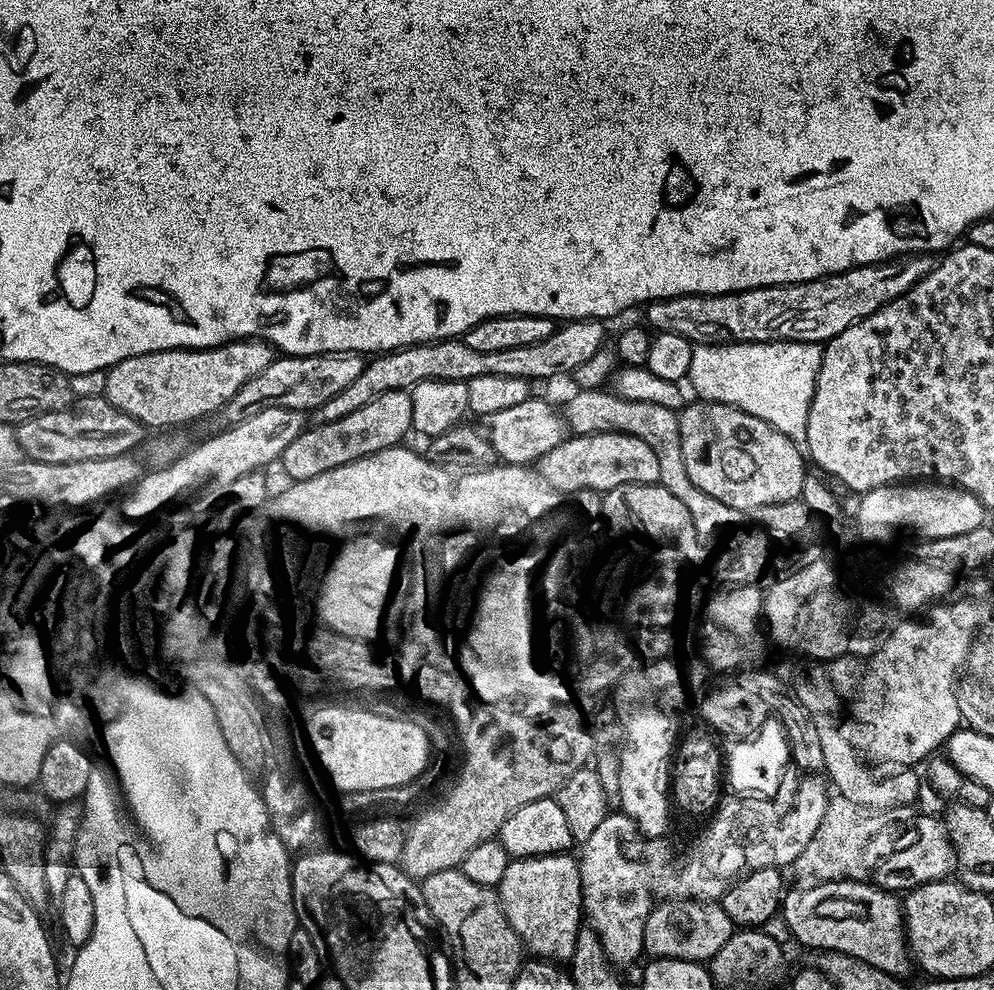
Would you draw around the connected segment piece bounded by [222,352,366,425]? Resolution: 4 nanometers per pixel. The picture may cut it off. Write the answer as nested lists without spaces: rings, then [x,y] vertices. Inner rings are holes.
[[[327,352],[313,356],[285,356],[273,359],[262,374],[250,378],[246,386],[242,386],[228,404],[224,405],[222,415],[228,419],[229,425],[243,420],[245,416],[253,416],[267,408],[293,408],[308,414],[322,407],[330,398],[342,394],[358,374],[362,374],[365,357],[359,352]]]

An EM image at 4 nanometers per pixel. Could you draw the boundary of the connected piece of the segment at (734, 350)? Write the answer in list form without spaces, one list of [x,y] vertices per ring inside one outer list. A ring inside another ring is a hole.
[[[772,340],[768,344],[742,344],[739,342],[721,342],[718,344],[696,344],[692,350],[690,358],[690,370],[688,371],[687,383],[692,383],[692,388],[697,392],[699,399],[704,402],[714,404],[729,404],[738,410],[742,410],[746,414],[754,414],[758,418],[762,418],[762,422],[766,422],[770,426],[774,426],[774,430],[778,430],[782,434],[786,434],[786,438],[790,438],[790,442],[794,442],[797,446],[807,445],[806,438],[806,422],[808,421],[808,411],[810,410],[810,402],[812,395],[816,389],[816,379],[818,378],[818,370],[820,369],[820,357],[822,355],[821,345],[804,344],[800,340]]]

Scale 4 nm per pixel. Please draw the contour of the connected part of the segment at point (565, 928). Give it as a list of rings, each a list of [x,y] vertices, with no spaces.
[[[557,854],[554,856],[521,856],[519,858],[509,859],[506,866],[506,874],[502,874],[502,882],[498,886],[498,895],[500,898],[500,904],[504,907],[504,913],[506,918],[510,922],[510,926],[520,936],[520,943],[525,949],[528,948],[533,952],[533,957],[536,958],[560,958],[563,954],[570,954],[574,950],[576,945],[576,936],[580,932],[582,927],[582,897],[580,895],[580,865],[577,857],[572,854]]]

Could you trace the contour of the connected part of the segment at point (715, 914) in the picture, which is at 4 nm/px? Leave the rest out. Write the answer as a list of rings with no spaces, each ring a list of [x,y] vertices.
[[[660,902],[646,918],[644,952],[652,958],[708,962],[722,946],[726,946],[726,942],[730,942],[733,931],[732,920],[718,902]]]

